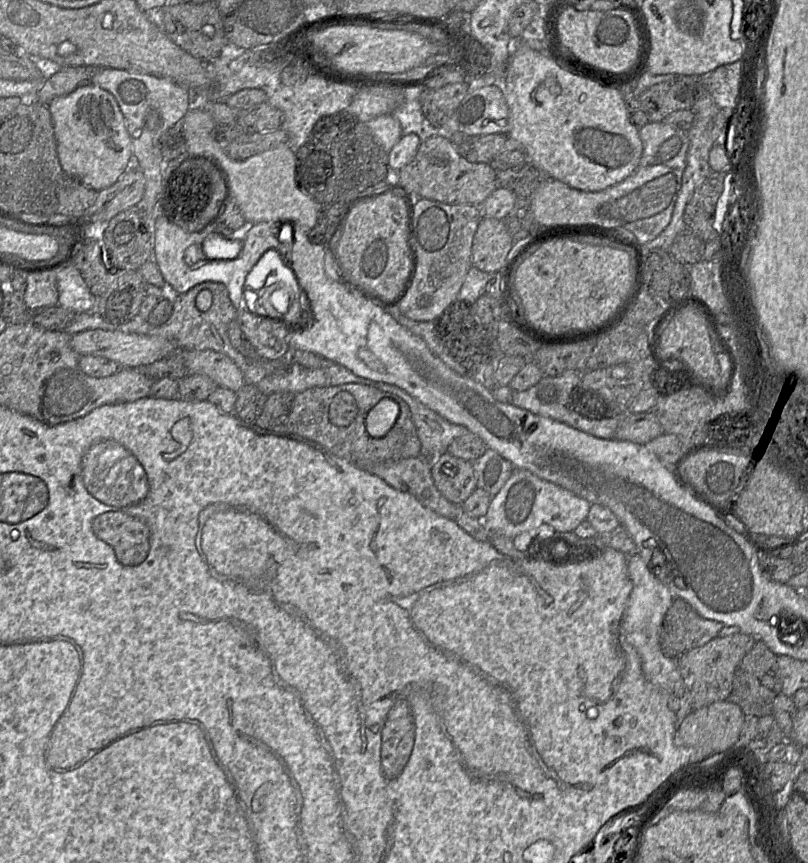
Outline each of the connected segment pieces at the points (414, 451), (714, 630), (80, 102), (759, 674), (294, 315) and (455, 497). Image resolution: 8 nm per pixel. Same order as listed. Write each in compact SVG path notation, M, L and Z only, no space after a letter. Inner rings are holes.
M348 383L296 394L288 414L288 429L290 434L314 441L365 471L380 463L420 456L421 442L407 403L369 385Z
M673 598L660 630L662 652L671 658L701 647L718 636L724 625L701 617L686 601Z
M90 83L48 103L57 151L64 171L95 191L116 183L130 168L138 168L125 118L108 91Z
M756 640L735 670L732 690L728 700L737 704L745 716L761 718L766 715L772 715L774 699L780 693L781 681L777 655L771 652L761 640Z
M275 250L267 251L253 267L247 276L246 287L250 284L250 281L251 285L249 287L258 286L256 279L259 278L256 274L259 270L266 267L268 270L265 272L265 285L256 291L258 291L259 298L263 295L269 295L269 302L261 302L260 306L252 304L254 309L258 310L261 308L267 311L267 318L284 323L290 333L303 328L307 320L310 319L310 315L302 310L302 305L306 303L305 293L301 290L293 271L283 262L281 255ZM302 317L305 317L306 321Z
M443 453L431 467L431 475L439 492L450 502L461 505L477 488L472 463Z

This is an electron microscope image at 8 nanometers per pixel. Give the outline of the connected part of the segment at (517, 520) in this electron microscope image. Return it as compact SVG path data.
M514 469L501 490L491 498L482 521L489 531L497 531L512 539L544 524L552 526L557 532L572 532L587 519L590 506L591 503L586 499L536 476L529 470Z

